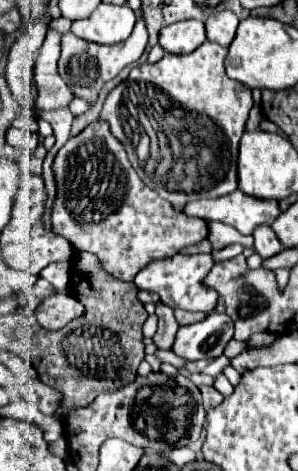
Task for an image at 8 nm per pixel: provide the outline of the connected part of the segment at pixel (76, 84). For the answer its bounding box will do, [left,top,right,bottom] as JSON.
[59,17,147,105]

